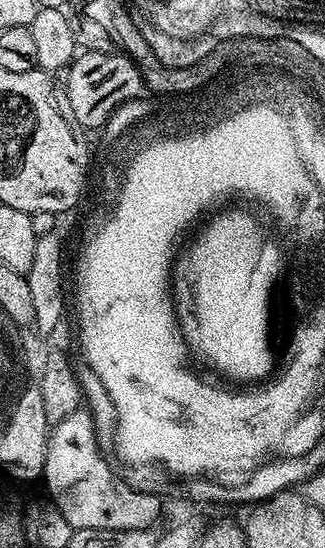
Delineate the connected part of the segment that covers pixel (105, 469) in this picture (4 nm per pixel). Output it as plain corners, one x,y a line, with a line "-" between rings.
85,409
73,411
63,421
59,421
52,428
48,436
46,449
46,463
43,476
43,484
49,490
48,498
57,504
57,508
67,517
67,521
76,530
83,529
115,529
126,531
127,529
147,529
156,524
156,519
161,515
162,496
148,495
147,493
135,493
131,485
122,481
116,470
109,468
110,460
101,454
97,444
95,425
92,417

